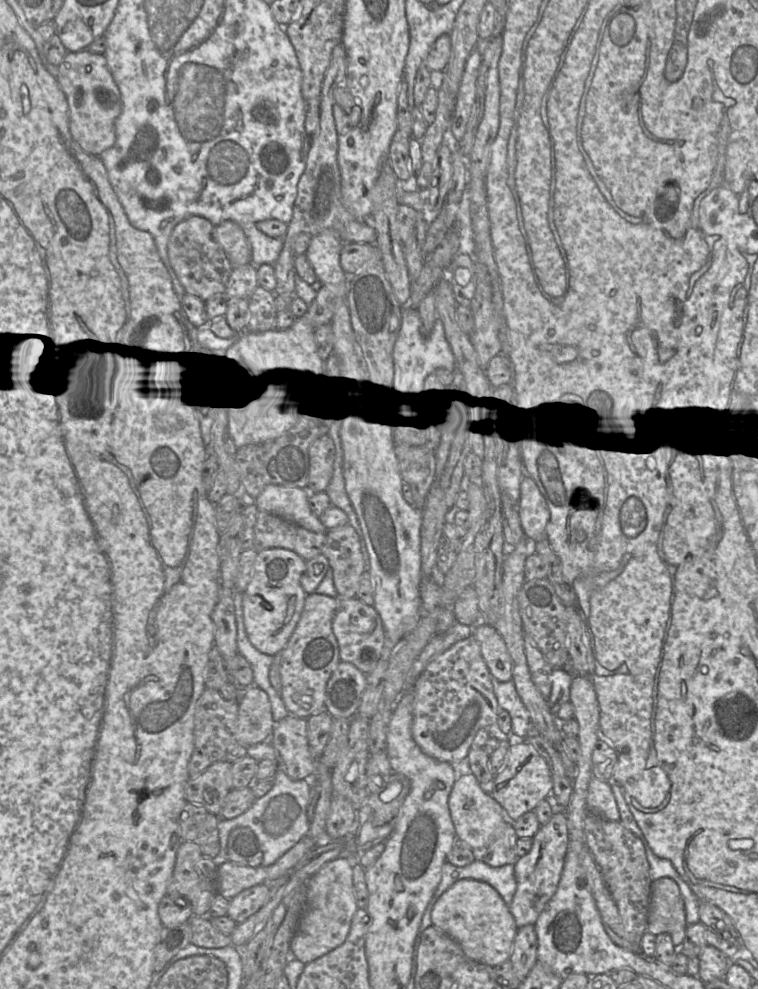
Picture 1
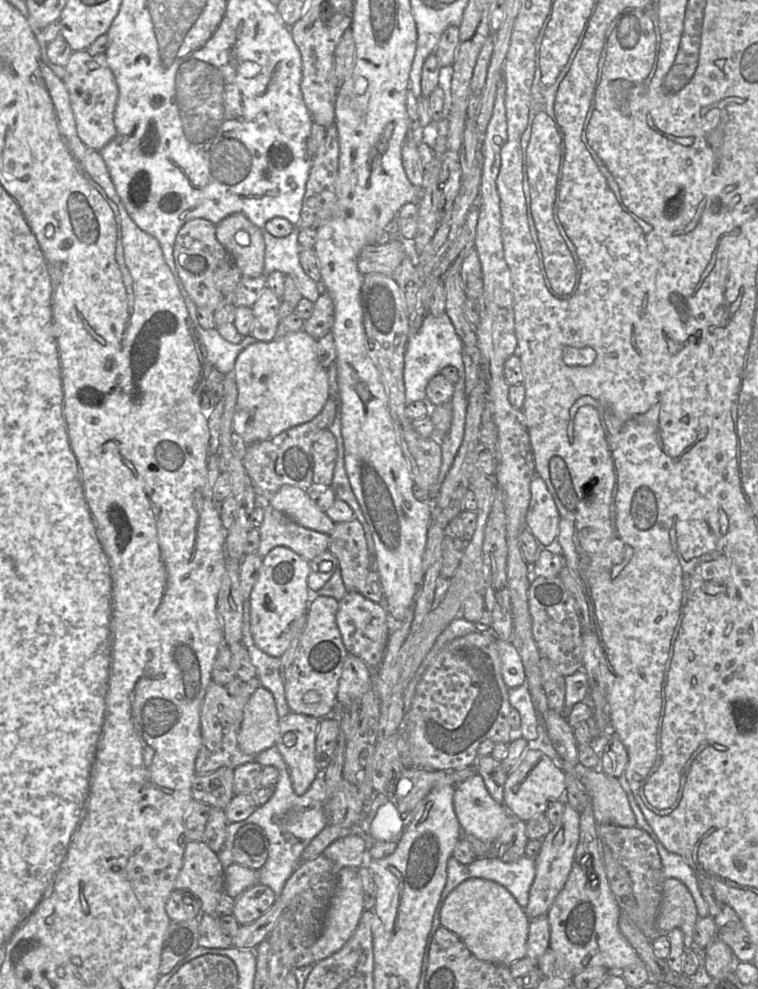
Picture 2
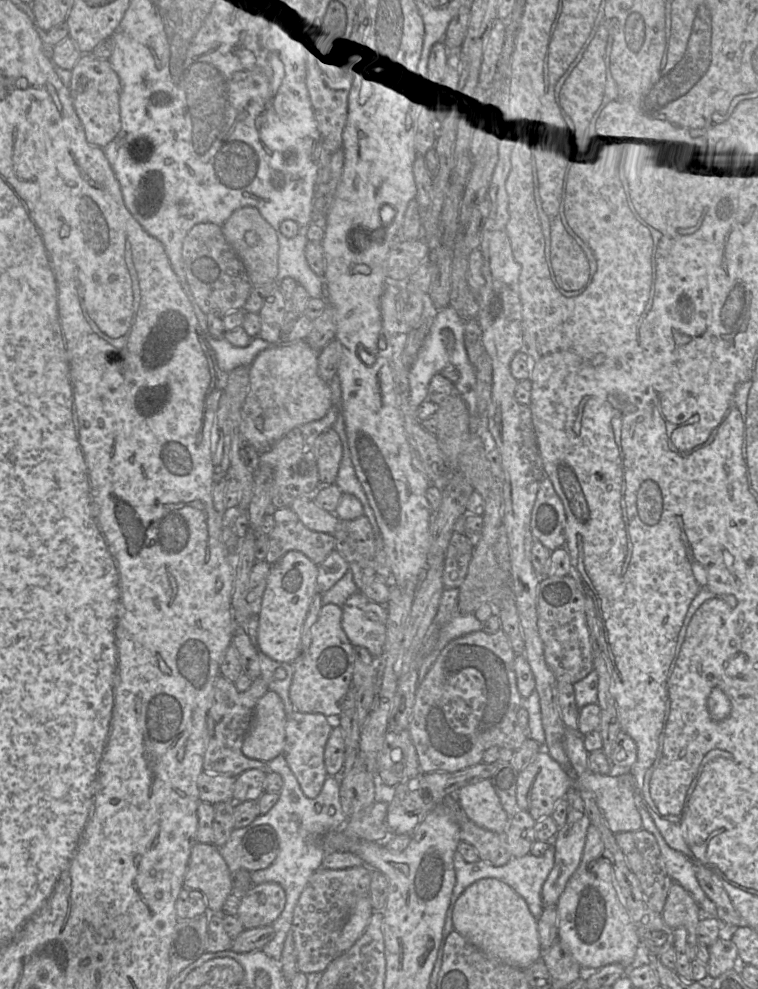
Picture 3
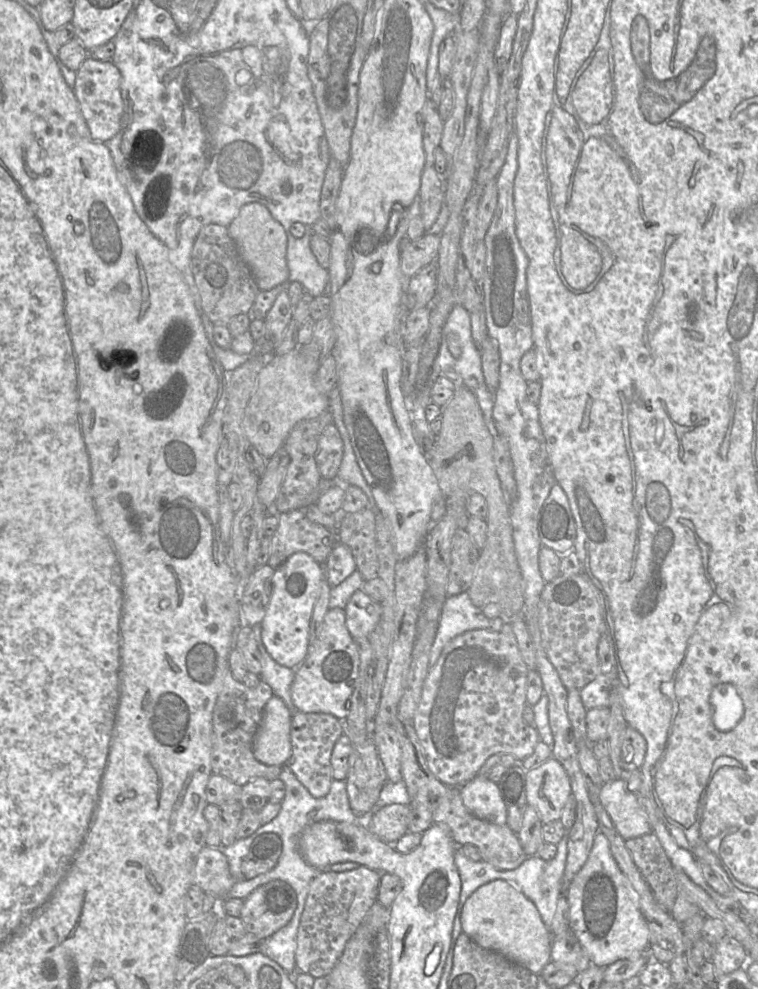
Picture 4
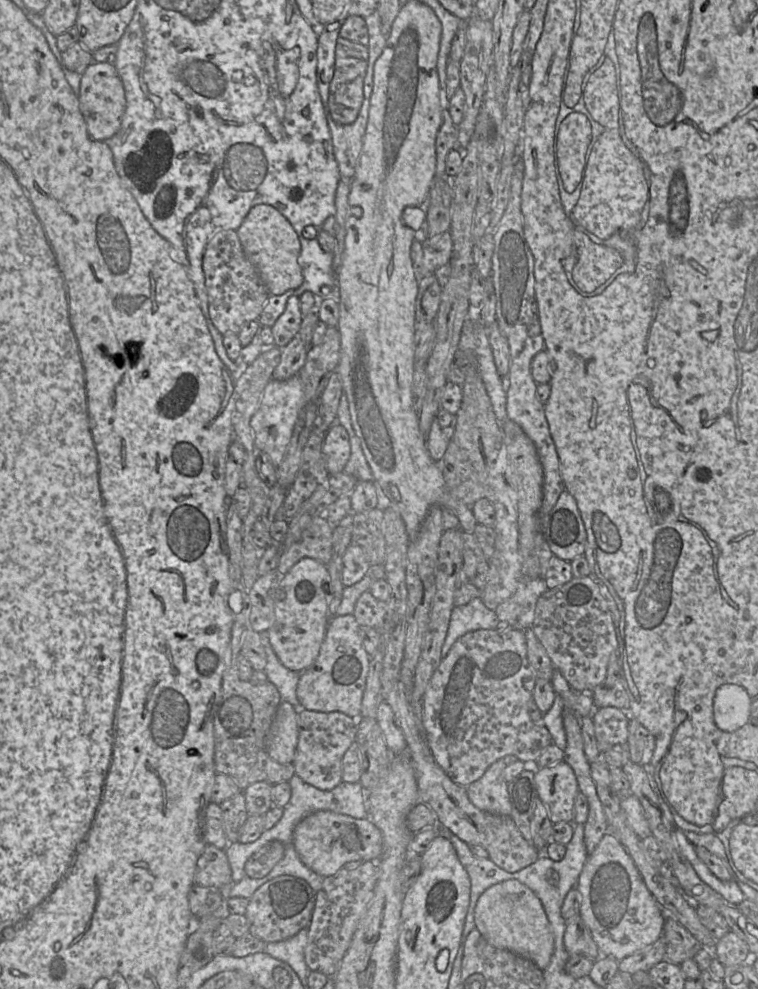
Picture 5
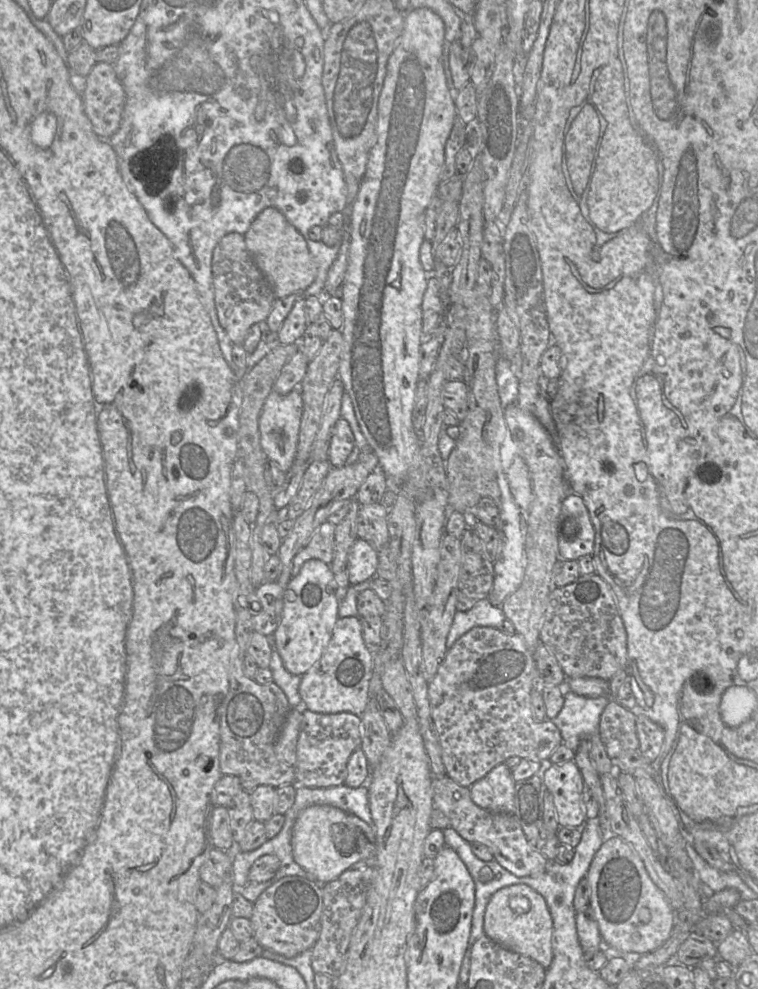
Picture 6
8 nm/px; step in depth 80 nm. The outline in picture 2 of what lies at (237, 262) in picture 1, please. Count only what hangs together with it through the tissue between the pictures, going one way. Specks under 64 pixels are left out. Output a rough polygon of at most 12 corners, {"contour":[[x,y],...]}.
{"contour":[[244,214],[216,224],[242,277],[263,275],[262,230]]}

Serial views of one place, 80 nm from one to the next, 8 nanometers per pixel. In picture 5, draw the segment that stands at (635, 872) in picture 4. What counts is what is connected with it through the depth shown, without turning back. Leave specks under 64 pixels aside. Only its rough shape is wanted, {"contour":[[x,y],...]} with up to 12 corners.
{"contour":[[666,917],[663,961],[680,965],[703,945],[673,917]]}

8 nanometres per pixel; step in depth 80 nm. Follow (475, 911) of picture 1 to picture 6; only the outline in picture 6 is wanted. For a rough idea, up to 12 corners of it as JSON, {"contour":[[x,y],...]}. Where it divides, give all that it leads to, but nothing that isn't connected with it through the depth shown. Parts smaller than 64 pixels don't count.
{"contour":[[526,884],[496,891],[483,930],[538,962],[553,960],[553,921]]}

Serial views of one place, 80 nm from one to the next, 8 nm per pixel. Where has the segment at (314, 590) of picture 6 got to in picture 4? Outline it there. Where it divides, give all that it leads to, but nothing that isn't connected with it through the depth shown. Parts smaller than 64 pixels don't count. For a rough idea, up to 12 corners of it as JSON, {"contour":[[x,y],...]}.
{"contour":[[304,552],[275,569],[261,630],[267,652],[305,660],[323,565]]}

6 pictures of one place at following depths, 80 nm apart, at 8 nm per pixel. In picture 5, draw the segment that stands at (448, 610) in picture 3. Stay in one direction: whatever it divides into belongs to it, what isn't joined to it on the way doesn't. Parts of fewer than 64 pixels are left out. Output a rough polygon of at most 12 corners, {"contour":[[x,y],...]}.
{"contour":[[481,598],[454,606],[442,658],[463,634],[496,629],[495,611]]}

